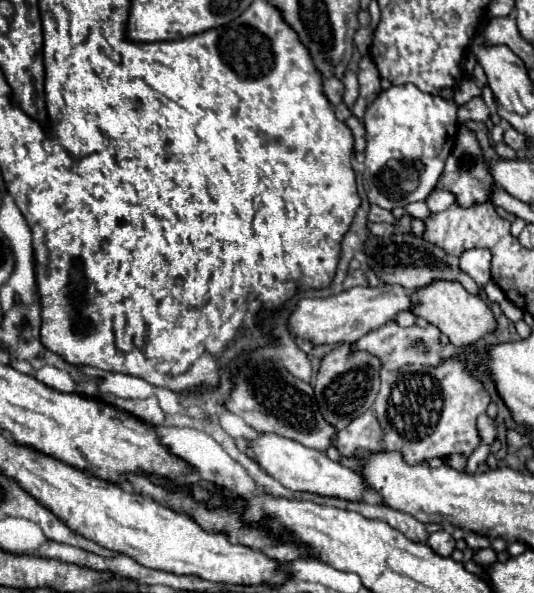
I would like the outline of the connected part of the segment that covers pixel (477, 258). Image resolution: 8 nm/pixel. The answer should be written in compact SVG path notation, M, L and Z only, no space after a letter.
M478 248L478 250L468 250L460 256L460 268L474 278L478 286L488 284L490 276L490 266L492 266L492 254L488 248Z

